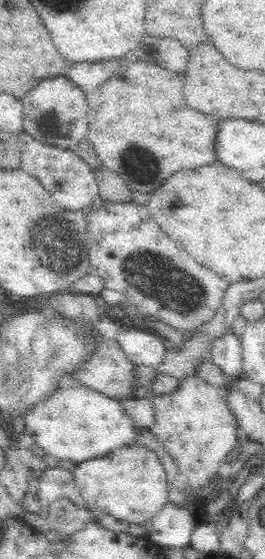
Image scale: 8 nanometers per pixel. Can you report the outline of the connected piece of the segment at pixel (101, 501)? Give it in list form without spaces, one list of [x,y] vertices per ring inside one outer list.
[[[140,443],[112,450],[102,459],[82,461],[73,469],[75,486],[86,507],[100,509],[126,523],[148,523],[169,502],[168,479],[158,455]]]

